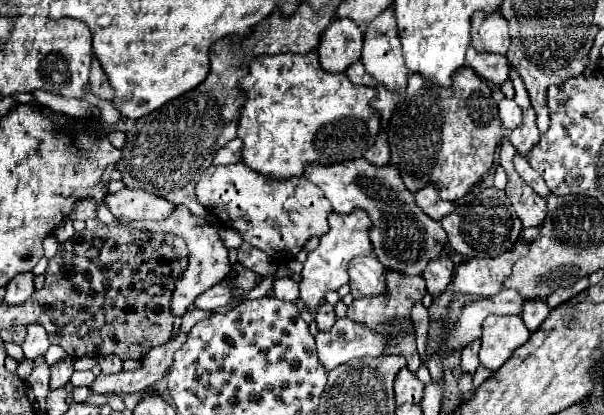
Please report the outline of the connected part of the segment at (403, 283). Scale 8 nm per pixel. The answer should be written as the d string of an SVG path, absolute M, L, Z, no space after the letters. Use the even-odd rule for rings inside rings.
M386 271L386 293L378 297L360 297L348 307L348 317L366 325L380 325L392 317L410 317L414 301L420 301L426 293L424 279L420 275L404 275L398 271Z

